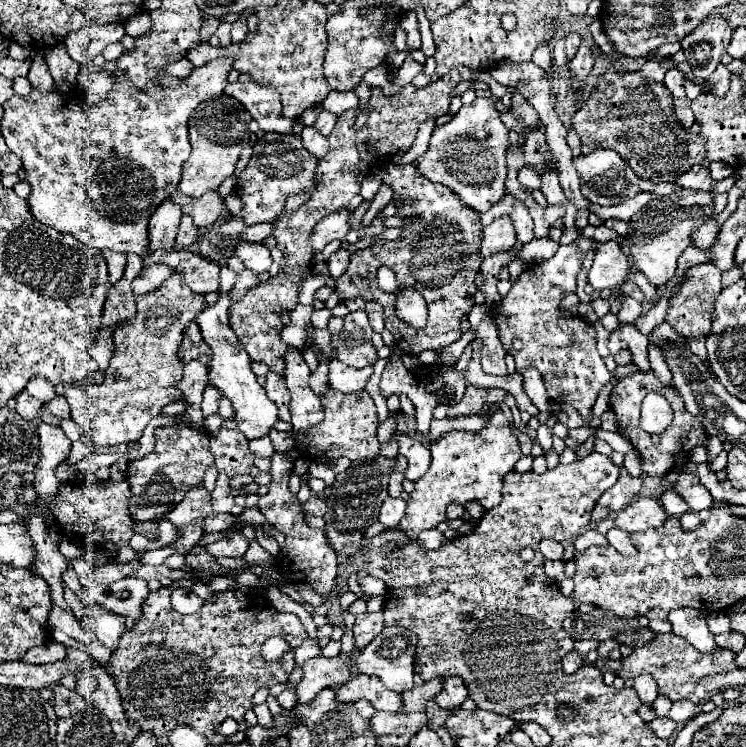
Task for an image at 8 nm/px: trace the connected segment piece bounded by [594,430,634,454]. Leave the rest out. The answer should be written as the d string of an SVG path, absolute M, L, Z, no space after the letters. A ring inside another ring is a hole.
M598 430L594 436L596 436L596 438L600 438L600 440L606 440L606 442L612 446L612 450L614 450L614 452L628 454L628 452L634 448L634 446L632 446L632 442L630 442L628 438L624 438L624 436L620 436L618 432L604 432L604 430Z

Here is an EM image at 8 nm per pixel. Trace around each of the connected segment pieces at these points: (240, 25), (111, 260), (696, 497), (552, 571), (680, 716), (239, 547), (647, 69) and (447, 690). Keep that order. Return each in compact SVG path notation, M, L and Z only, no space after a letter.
M238 18L238 20L232 24L232 42L242 42L242 40L246 38L246 32L248 32L246 18Z
M102 250L106 264L108 264L108 276L110 276L110 284L116 284L126 268L126 254L116 254L112 250Z
M682 472L678 482L674 484L674 490L686 500L686 504L690 506L692 512L700 512L704 508L710 508L714 502L710 492L698 482L698 476L694 476L694 474Z
M545 560L544 571L549 578L555 582L560 582L566 578L564 574L564 566L565 563L561 560Z
M674 702L670 712L668 712L668 718L678 722L678 724L684 724L688 722L690 718L694 718L698 712L698 706L692 704L692 702Z
M236 534L208 544L206 550L216 557L241 558L249 547L249 541L243 534Z
M648 60L648 62L642 66L642 70L640 70L642 76L648 76L648 78L652 78L652 80L656 80L656 82L662 82L664 76L666 76L666 72L668 72L668 68L664 68L660 62L654 62L654 60Z
M450 676L444 680L444 688L436 696L436 704L444 710L450 710L450 708L460 708L466 698L468 690L464 686L464 680L460 676Z

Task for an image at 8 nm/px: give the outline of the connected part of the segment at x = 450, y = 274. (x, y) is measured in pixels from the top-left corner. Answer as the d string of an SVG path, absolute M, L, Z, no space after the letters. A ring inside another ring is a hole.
M388 162L382 172L382 182L388 184L394 192L394 200L402 202L402 208L398 212L418 212L418 222L402 226L402 234L398 240L392 242L380 242L376 246L368 246L364 250L354 252L350 268L354 274L362 274L370 280L370 288L366 292L358 292L358 296L364 296L366 300L376 300L384 308L384 322L386 330L392 332L396 338L396 346L404 354L418 356L424 350L442 350L448 344L456 342L460 332L460 322L466 312L474 306L474 278L480 270L480 242L482 242L482 222L480 214L472 210L468 204L464 204L452 190L448 190L442 184L432 184L426 180L414 164L394 166ZM380 266L388 266L394 270L398 278L398 286L406 288L412 286L418 290L426 302L428 302L428 324L422 330L414 330L408 324L400 322L394 314L394 300L396 294L378 292L376 284L376 272Z

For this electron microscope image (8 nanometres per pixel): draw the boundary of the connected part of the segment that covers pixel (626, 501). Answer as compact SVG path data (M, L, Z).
M622 468L618 482L610 490L606 490L600 496L600 500L596 502L596 508L592 512L592 520L600 522L606 516L610 516L612 512L620 512L622 508L630 506L638 498L640 488L642 488L642 478L634 478L628 474L626 468Z

